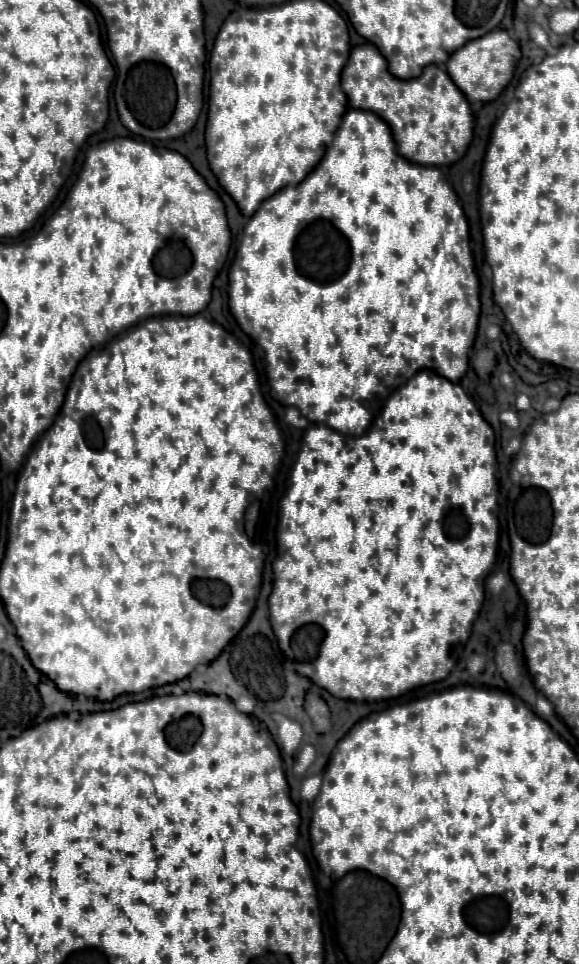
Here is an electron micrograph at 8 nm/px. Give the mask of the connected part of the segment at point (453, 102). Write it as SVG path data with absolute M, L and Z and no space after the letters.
M368 42L352 50L350 62L342 72L342 88L354 108L372 110L390 124L400 154L412 162L430 166L452 164L464 156L472 140L470 102L442 66L432 64L424 68L422 76L400 80L390 74L380 50Z

